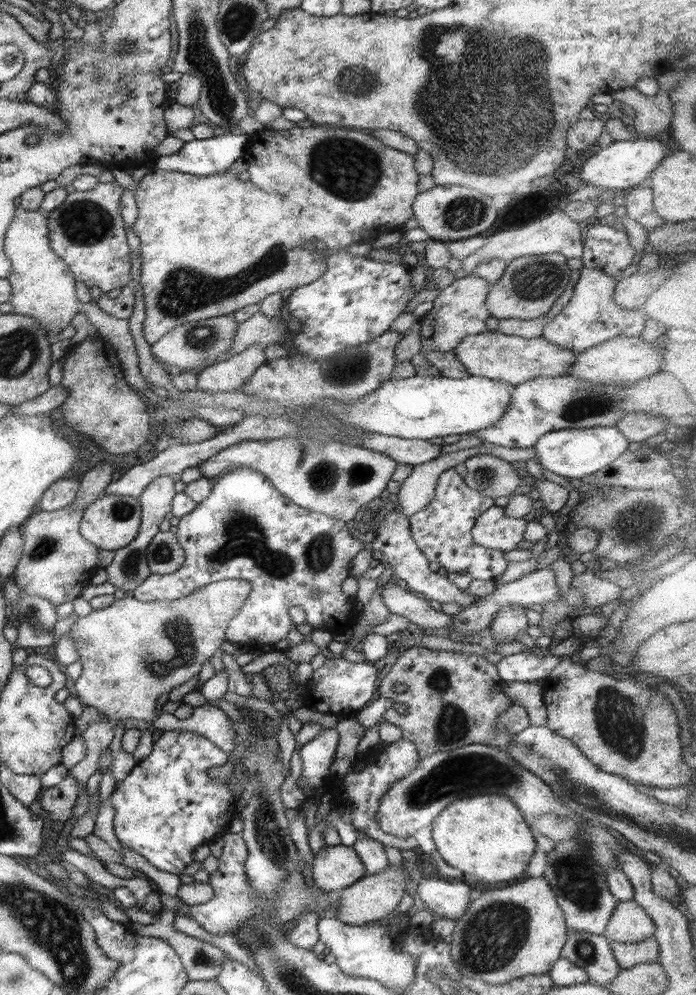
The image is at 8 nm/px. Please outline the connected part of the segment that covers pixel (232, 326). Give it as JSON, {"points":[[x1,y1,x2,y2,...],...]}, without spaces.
{"points":[[229,315,214,316,194,321,192,324,179,325,172,328,167,335,163,335,160,340,150,347,152,356,158,358,165,364,183,368,184,371,197,372,202,364,212,365,229,350,233,337,237,333,238,322]]}

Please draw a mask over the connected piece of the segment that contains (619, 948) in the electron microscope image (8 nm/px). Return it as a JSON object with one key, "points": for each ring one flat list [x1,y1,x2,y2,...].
{"points":[[654,937,633,944,611,941,608,945,620,969,631,968,639,963,659,961,659,945]]}

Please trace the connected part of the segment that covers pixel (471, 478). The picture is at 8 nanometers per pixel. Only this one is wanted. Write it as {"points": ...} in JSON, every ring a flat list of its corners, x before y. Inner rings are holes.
{"points":[[489,453,471,455,464,460,465,475,462,481,475,490,495,500,501,496,513,495,519,482,517,471,510,463]]}

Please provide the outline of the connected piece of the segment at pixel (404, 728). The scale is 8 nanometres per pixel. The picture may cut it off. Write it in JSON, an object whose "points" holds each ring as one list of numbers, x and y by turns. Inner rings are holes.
{"points":[[414,646,407,648,399,655,390,668,388,674,385,674,385,677,381,678,381,682,379,682,378,696,388,698,393,703,405,704,407,711,400,715,393,707,387,707,382,714,383,720,397,726,401,730,400,738,412,742,420,757,429,756,434,752,447,752,452,748,471,743,495,746,496,748,500,744,508,747,512,736,496,734,496,721,498,716,512,705,512,702,507,695,501,692,503,681,498,676,496,665,489,663,479,655,429,650,422,646],[393,684,405,686,405,691,401,694,395,693]]}

